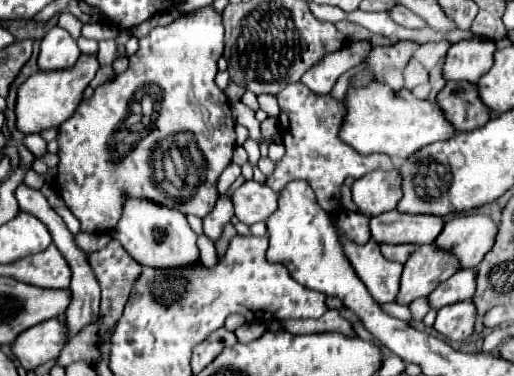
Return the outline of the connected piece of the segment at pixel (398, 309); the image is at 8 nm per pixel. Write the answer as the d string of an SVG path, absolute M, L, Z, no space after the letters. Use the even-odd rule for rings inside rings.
M384 304L382 306L390 316L394 318L400 318L404 322L412 322L412 314L410 314L410 308L406 304Z

